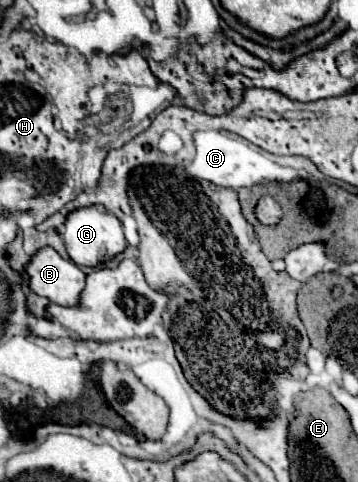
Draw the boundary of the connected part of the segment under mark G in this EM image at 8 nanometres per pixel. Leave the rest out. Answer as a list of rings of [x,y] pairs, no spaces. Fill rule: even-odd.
[[[91,204],[91,206],[81,206],[71,210],[65,218],[63,236],[65,236],[67,254],[75,264],[81,264],[81,266],[99,266],[105,258],[111,258],[123,252],[127,244],[119,218],[109,214],[103,204]]]

